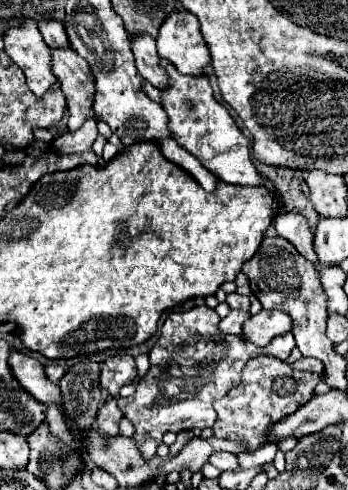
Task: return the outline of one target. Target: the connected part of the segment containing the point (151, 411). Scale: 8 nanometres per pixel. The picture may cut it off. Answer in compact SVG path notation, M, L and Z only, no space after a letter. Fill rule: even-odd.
M195 306L187 312L173 312L161 328L155 348L149 352L151 368L137 384L135 396L119 398L119 410L135 426L135 444L143 458L153 458L165 432L211 428L215 424L213 402L223 398L237 382L245 362L257 354L287 360L295 348L291 332L277 336L267 348L249 346L241 336L223 336L217 330L219 316L209 306Z

